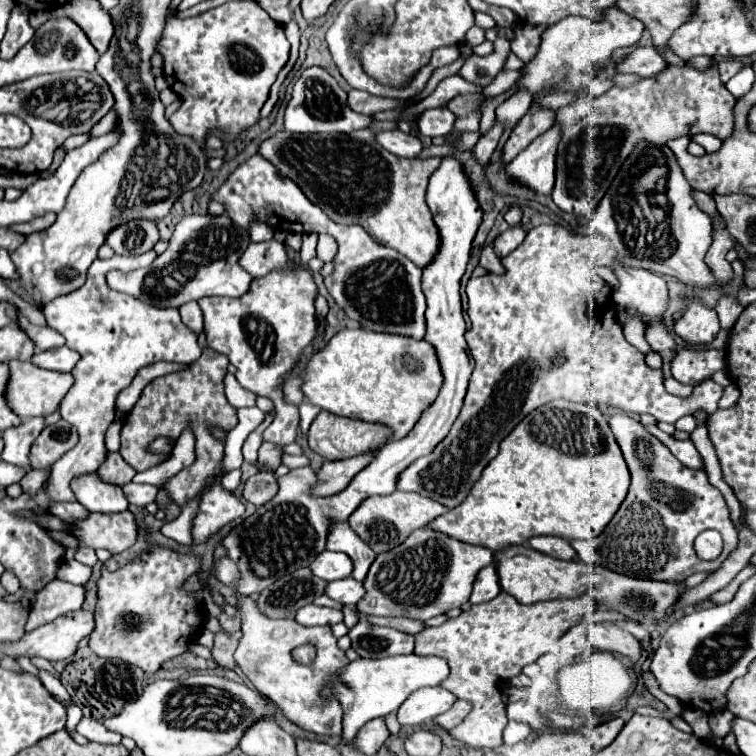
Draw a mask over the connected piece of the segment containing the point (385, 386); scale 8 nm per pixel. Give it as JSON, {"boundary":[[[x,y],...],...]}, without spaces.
{"boundary":[[[343,329],[309,359],[303,393],[309,399],[309,403],[329,413],[387,425],[393,431],[389,441],[395,441],[403,439],[415,427],[421,413],[435,401],[441,385],[443,385],[443,373],[435,347],[429,345],[425,339],[417,341],[405,335],[375,333],[367,329]]]}

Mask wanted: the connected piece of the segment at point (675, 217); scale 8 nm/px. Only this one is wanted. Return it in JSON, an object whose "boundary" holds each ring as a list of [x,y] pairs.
{"boundary":[[[663,147],[663,155],[667,157],[667,169],[669,169],[665,187],[667,187],[667,199],[671,203],[669,227],[673,231],[673,255],[665,255],[665,259],[637,259],[637,267],[645,267],[655,273],[671,275],[671,277],[677,277],[685,283],[693,283],[699,287],[711,285],[715,281],[715,277],[703,261],[705,253],[711,245],[711,233],[713,233],[713,229],[709,231],[709,215],[697,207],[697,203],[691,195],[691,185],[687,183],[683,171],[681,171],[675,155],[669,151],[669,147]]]}

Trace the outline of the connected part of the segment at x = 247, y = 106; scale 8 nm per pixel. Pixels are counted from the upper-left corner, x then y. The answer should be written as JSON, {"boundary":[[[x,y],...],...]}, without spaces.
{"boundary":[[[233,1],[191,19],[171,15],[157,41],[157,53],[163,57],[163,73],[169,87],[181,99],[179,111],[169,117],[175,133],[201,143],[211,127],[221,127],[227,133],[227,141],[233,141],[243,129],[249,129],[259,121],[259,111],[267,101],[269,87],[289,59],[289,41],[285,39],[283,25],[273,21],[255,1]]]}

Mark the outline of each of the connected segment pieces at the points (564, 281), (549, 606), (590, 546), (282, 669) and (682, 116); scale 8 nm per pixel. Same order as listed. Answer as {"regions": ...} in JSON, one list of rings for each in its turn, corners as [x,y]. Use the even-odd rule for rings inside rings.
{"regions":[[[[539,225],[529,229],[523,243],[503,259],[507,269],[503,277],[487,273],[483,277],[469,279],[467,313],[471,319],[471,329],[465,333],[465,339],[475,359],[475,369],[463,409],[449,435],[433,449],[433,453],[415,459],[399,473],[397,489],[415,491],[423,497],[439,501],[449,509],[457,507],[469,495],[473,483],[481,477],[487,463],[499,453],[499,443],[515,429],[515,425],[533,409],[553,399],[569,399],[587,405],[603,403],[627,413],[649,413],[657,421],[665,423],[675,423],[677,419],[695,415],[697,411],[707,415],[717,411],[723,387],[713,381],[695,385],[693,393],[685,399],[665,391],[663,373],[647,367],[645,355],[625,339],[621,325],[617,323],[611,289],[597,275],[597,269],[591,271],[595,265],[583,251],[583,239],[585,235],[573,235],[561,225]]],[[[501,593],[493,601],[473,605],[469,611],[463,611],[441,627],[427,627],[427,631],[417,633],[415,653],[445,657],[451,673],[441,685],[473,705],[473,711],[451,731],[451,735],[469,747],[499,747],[503,743],[501,733],[507,725],[507,715],[497,685],[519,675],[525,665],[547,653],[547,645],[557,641],[569,627],[577,625],[591,609],[595,609],[595,601],[589,597],[523,605],[513,595]]],[[[617,413],[609,419],[609,423],[627,461],[631,487],[623,505],[599,537],[589,541],[571,541],[571,547],[577,551],[579,559],[585,563],[603,565],[621,575],[657,581],[685,581],[693,573],[719,569],[737,547],[737,529],[731,523],[729,507],[721,491],[707,481],[703,469],[689,469],[673,457],[673,453],[657,437],[647,433],[639,421],[625,413]],[[705,529],[717,529],[723,535],[723,553],[713,561],[699,559],[693,549],[693,539]]],[[[229,557],[219,559],[219,563],[213,569],[213,575],[219,583],[231,587],[237,597],[243,637],[235,651],[235,661],[247,675],[247,679],[257,687],[257,691],[275,701],[285,713],[285,717],[301,729],[313,731],[317,735],[339,735],[343,717],[341,705],[333,697],[321,699],[321,693],[325,687],[333,683],[333,679],[349,663],[349,659],[345,657],[345,651],[337,647],[337,639],[331,633],[331,627],[303,627],[295,619],[269,619],[267,615],[263,615],[255,599],[237,591],[237,581],[241,579],[241,573],[237,569],[237,563]],[[307,643],[315,647],[317,655],[309,665],[301,665],[291,657],[291,651]]],[[[685,63],[683,67],[667,65],[659,75],[641,79],[633,87],[627,87],[627,89],[613,87],[603,97],[579,99],[575,103],[559,107],[555,111],[555,123],[561,127],[561,141],[559,141],[557,157],[555,157],[557,159],[557,163],[555,163],[557,165],[557,169],[555,169],[557,181],[555,181],[553,193],[551,193],[553,203],[565,213],[573,213],[577,217],[589,217],[597,209],[599,201],[603,199],[605,191],[609,189],[619,167],[629,157],[629,153],[633,151],[637,141],[641,141],[641,139],[647,139],[649,143],[655,143],[655,145],[665,145],[669,139],[675,139],[681,135],[693,137],[695,133],[711,133],[711,135],[719,137],[721,141],[725,141],[733,133],[735,101],[737,99],[717,79],[717,63],[707,71],[697,71]]]]}

